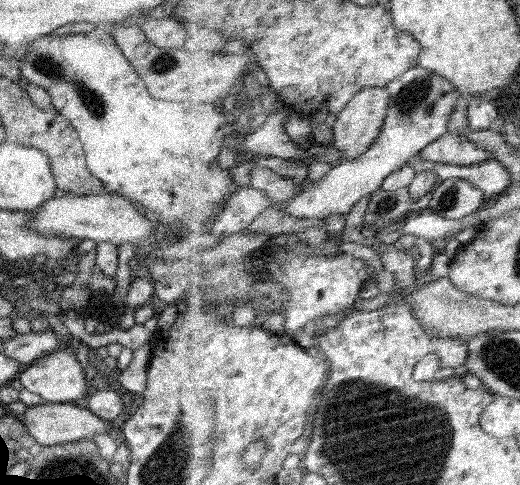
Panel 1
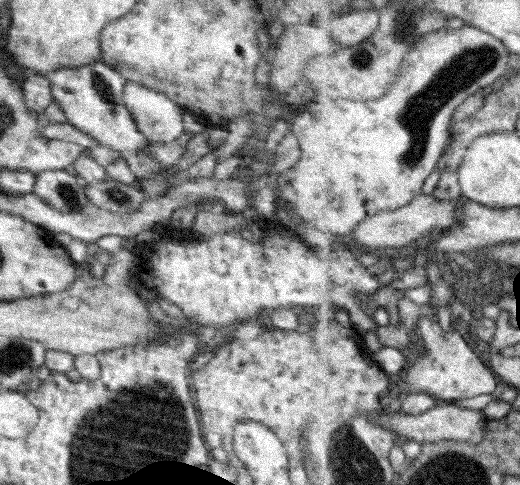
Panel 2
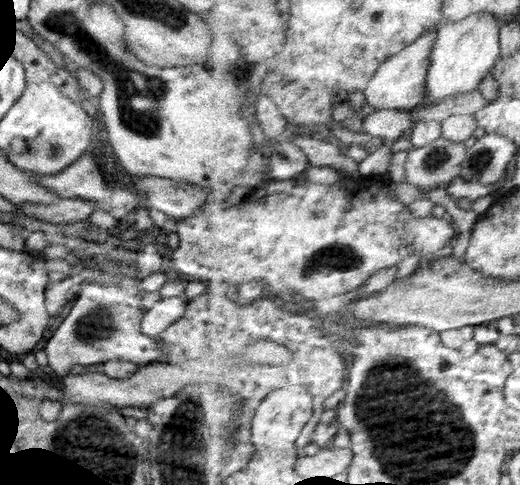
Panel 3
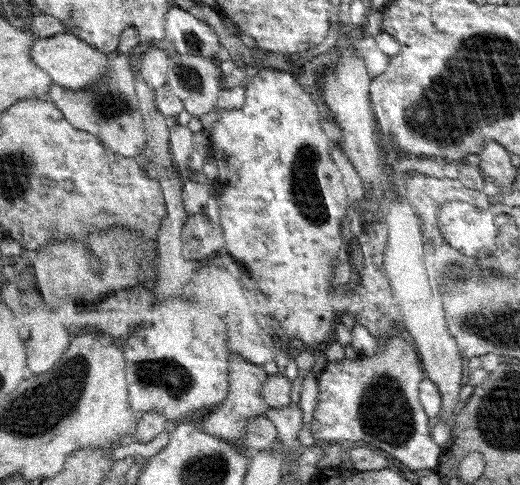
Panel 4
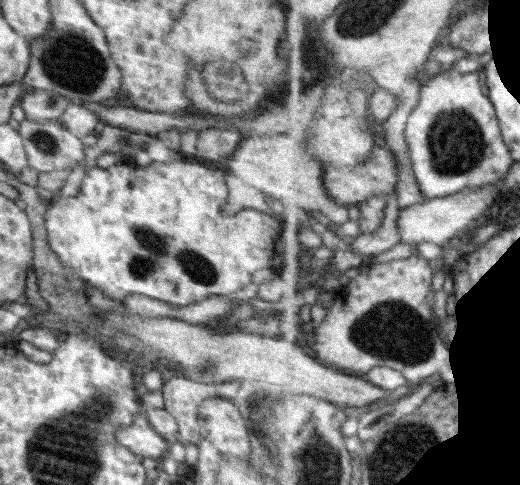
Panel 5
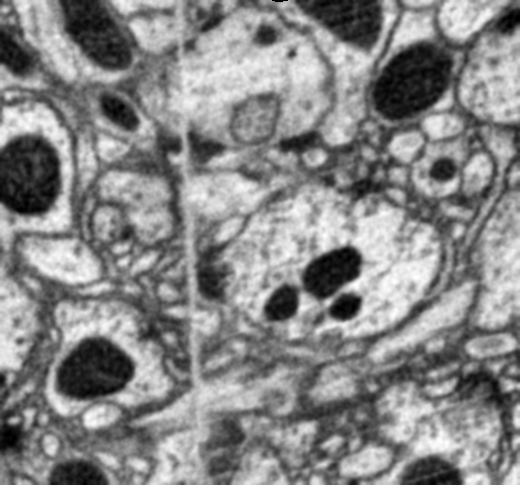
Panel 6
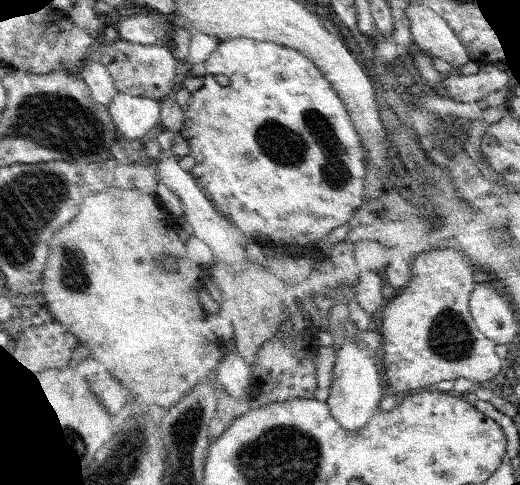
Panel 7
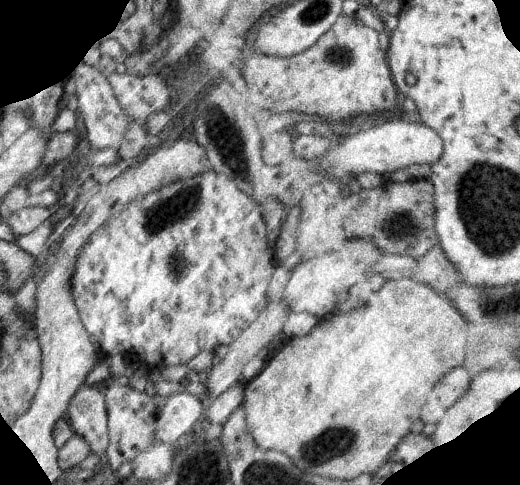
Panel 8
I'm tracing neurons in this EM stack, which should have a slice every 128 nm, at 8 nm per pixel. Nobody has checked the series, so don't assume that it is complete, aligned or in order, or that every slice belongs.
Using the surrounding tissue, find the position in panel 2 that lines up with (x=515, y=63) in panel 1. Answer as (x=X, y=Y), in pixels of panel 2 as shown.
(x=4, y=63)

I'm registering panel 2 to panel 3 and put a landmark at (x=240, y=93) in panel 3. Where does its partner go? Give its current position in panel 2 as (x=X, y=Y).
(x=302, y=126)

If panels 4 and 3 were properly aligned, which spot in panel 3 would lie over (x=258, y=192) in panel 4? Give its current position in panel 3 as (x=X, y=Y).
(x=333, y=212)

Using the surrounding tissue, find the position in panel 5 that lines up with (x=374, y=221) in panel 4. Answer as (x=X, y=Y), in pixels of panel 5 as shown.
(x=209, y=329)

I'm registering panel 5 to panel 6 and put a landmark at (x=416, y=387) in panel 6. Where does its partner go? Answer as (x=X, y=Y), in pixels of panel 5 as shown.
(x=68, y=358)

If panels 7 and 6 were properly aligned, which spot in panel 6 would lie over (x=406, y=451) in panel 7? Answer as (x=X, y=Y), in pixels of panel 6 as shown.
(x=2, y=293)

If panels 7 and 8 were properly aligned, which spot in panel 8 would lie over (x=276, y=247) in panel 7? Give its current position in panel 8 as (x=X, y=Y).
(x=282, y=245)

